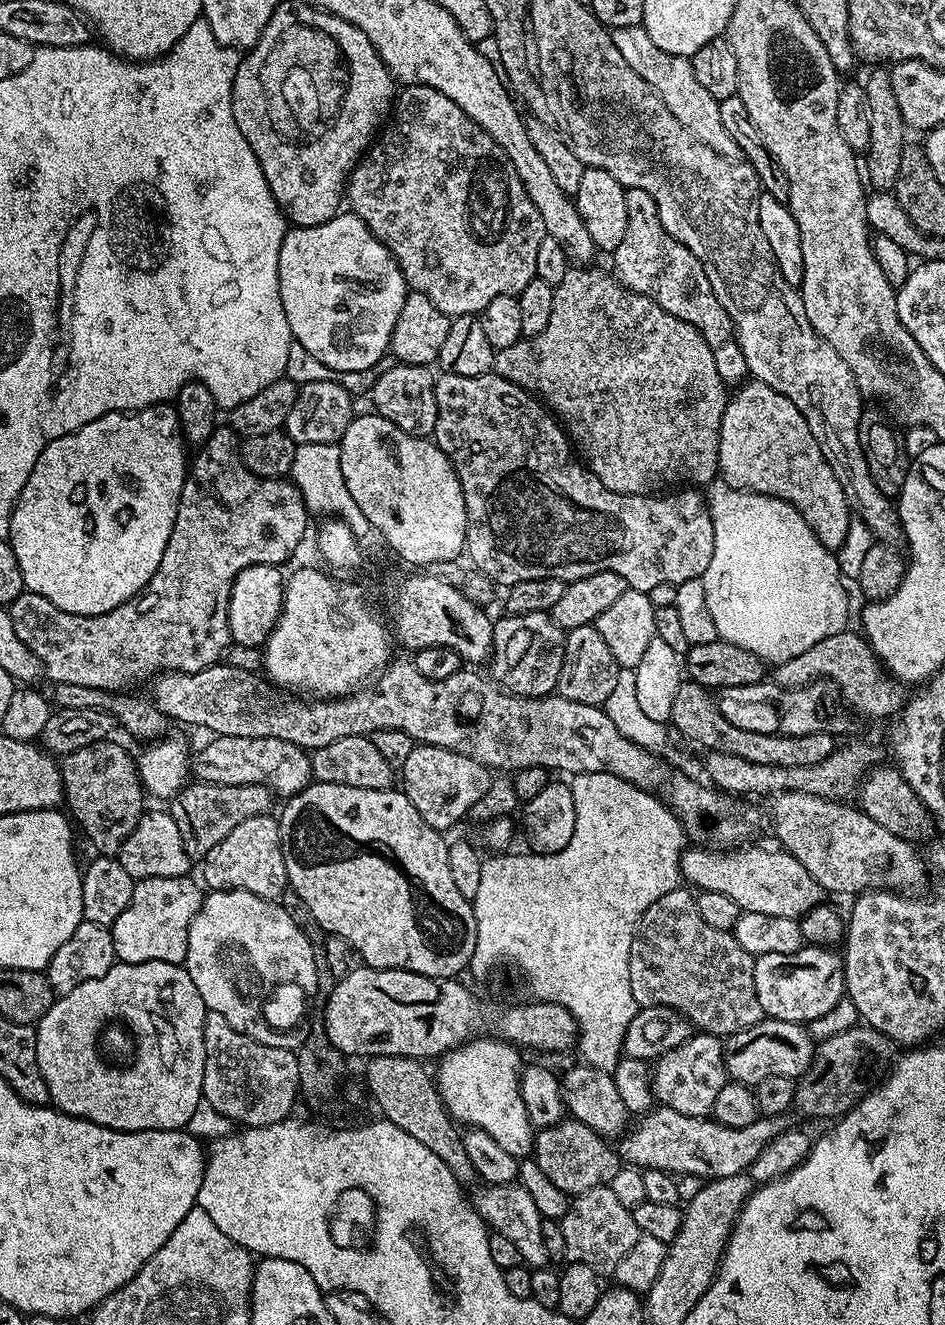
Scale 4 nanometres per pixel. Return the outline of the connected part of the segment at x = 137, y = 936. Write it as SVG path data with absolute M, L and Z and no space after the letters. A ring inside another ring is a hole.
M191 875L155 876L135 881L128 909L110 925L117 961L141 964L157 960L184 964L188 953L188 926L200 913L202 903L201 885L196 885L192 879Z

